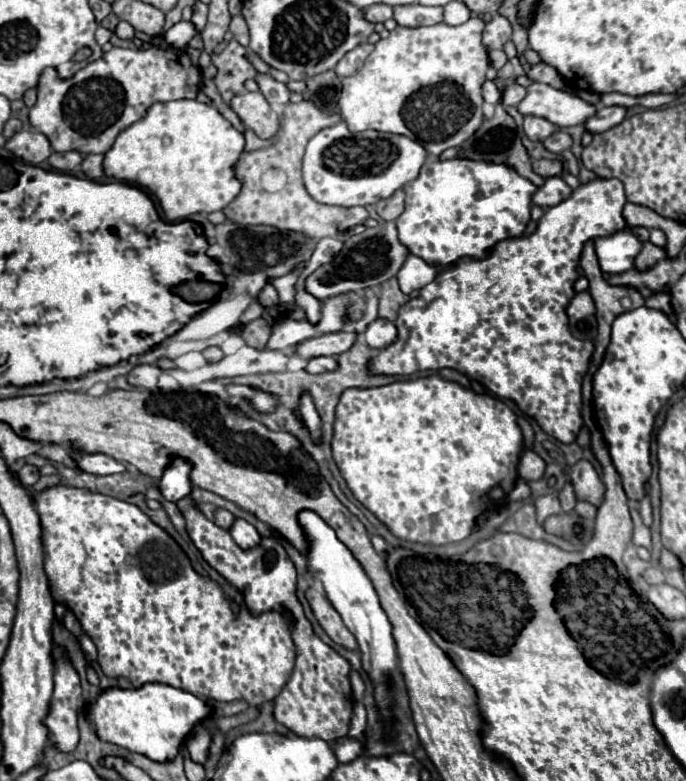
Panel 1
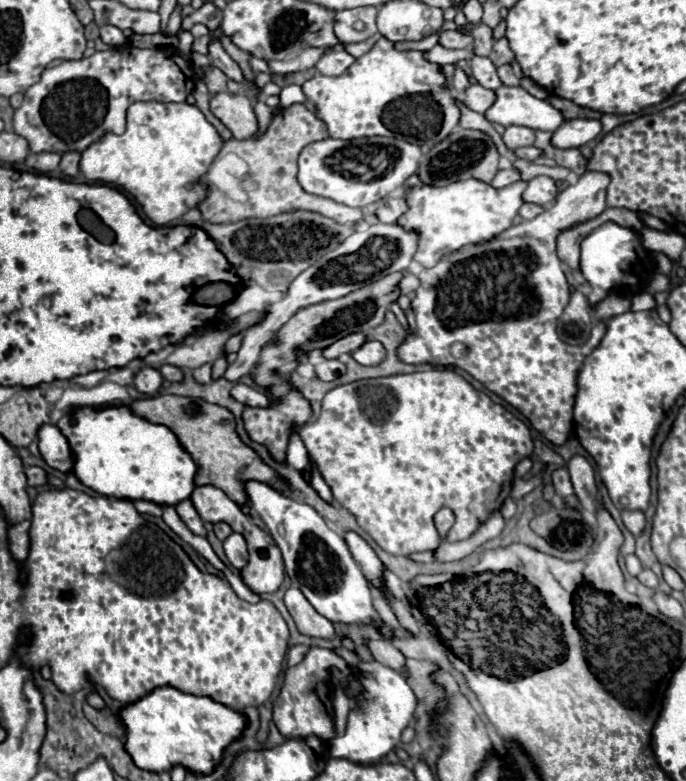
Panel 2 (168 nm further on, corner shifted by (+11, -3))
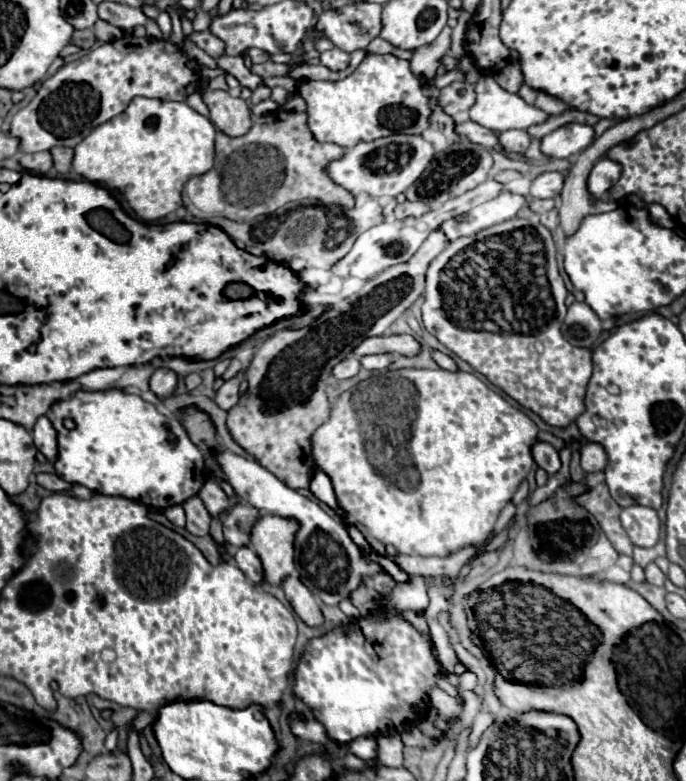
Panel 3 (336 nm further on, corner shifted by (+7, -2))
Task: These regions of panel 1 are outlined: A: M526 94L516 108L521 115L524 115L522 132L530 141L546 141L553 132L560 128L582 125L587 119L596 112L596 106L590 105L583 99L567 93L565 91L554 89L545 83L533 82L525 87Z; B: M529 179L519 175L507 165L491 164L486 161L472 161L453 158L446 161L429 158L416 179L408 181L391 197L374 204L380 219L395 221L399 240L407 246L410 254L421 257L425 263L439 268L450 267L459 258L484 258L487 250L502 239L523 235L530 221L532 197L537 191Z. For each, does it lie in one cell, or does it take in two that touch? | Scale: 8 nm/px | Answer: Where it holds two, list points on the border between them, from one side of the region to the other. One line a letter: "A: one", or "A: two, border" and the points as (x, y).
A: two, border (524, 116), (533, 115), (546, 118), (558, 128)
B: two, border (403, 189), (405, 196), (404, 209), (398, 218)

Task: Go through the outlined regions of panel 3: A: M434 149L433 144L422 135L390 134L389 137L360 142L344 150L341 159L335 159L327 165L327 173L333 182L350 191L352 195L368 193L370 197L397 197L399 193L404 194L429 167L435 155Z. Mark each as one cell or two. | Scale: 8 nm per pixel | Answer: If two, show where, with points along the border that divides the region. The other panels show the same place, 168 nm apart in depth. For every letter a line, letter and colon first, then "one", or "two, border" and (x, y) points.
A: one

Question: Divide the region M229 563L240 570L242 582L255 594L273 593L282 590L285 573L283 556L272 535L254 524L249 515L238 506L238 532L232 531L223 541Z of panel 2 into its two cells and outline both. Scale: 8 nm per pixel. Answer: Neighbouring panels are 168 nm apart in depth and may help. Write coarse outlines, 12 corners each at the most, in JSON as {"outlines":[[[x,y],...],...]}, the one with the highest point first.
{"outlines":[[[238,506],[249,558],[242,582],[255,594],[282,590],[283,556],[272,535]],[[232,531],[223,541],[229,563],[237,569],[249,558],[244,536]]]}

